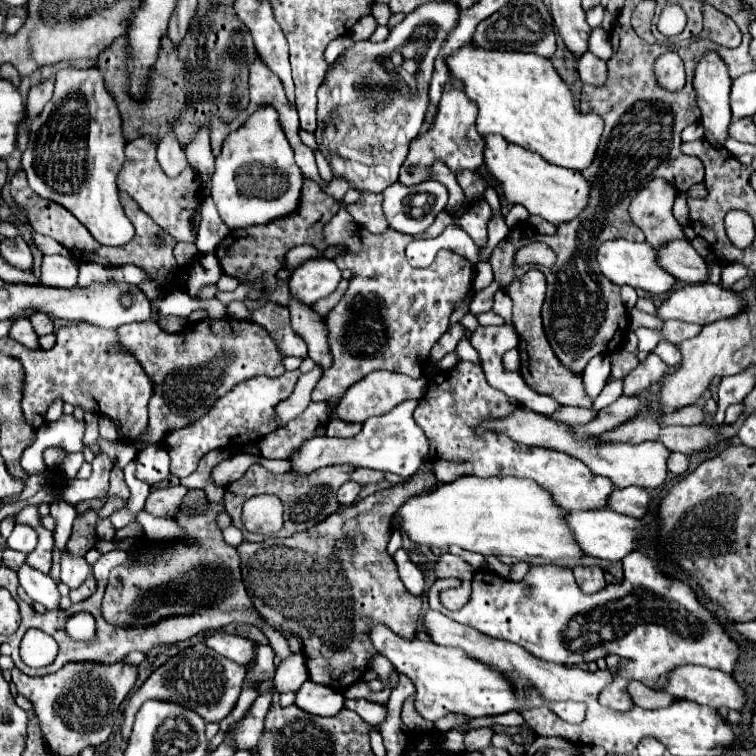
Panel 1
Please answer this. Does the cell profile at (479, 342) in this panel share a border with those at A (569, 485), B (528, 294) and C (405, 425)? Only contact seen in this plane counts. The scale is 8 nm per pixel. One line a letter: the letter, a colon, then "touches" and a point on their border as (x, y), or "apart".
A: touches (495, 387)
B: touches (538, 391)
C: apart

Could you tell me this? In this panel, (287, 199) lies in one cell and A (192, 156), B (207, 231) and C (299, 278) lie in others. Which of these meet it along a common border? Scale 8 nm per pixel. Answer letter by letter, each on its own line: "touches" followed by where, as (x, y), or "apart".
A: touches (211, 176)
B: touches (218, 213)
C: apart

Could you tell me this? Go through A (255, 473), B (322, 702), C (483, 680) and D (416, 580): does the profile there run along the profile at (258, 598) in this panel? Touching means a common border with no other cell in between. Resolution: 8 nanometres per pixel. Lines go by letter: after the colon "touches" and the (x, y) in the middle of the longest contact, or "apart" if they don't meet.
A: touches (309, 528)
B: touches (326, 685)
C: touches (391, 631)
D: touches (402, 581)

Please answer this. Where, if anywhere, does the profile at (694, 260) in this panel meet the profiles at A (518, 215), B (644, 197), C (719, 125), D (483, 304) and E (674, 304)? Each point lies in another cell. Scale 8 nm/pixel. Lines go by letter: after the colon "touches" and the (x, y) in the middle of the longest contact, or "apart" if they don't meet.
A: apart
B: touches (670, 241)
C: apart
D: apart
E: touches (693, 283)

